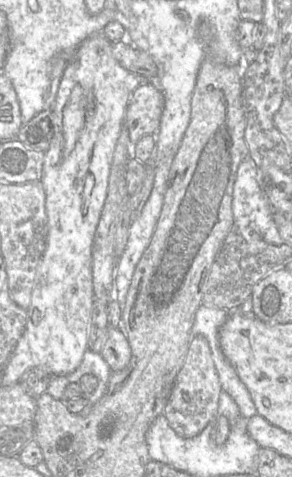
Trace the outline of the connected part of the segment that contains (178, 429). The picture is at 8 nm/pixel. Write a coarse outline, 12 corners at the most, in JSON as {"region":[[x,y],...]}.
{"region":[[206,338],[190,341],[163,410],[181,437],[218,416],[222,387]]}

